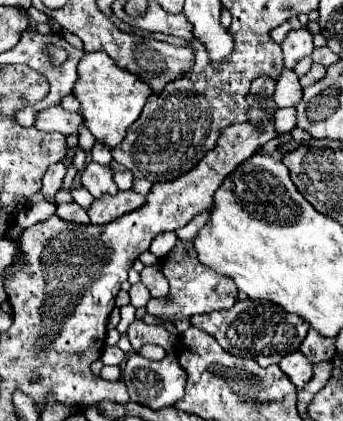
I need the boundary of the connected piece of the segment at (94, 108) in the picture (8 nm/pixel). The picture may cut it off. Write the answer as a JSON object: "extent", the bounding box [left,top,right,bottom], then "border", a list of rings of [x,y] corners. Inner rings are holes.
{"extent":[72,53,150,147],"border":[[[84,53],[78,63],[78,81],[72,93],[80,101],[80,113],[96,141],[116,147],[126,137],[126,129],[140,117],[140,111],[150,97],[150,87],[136,75],[120,69],[106,53]]]}

